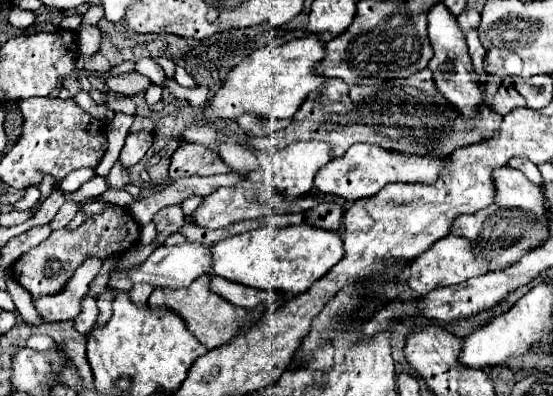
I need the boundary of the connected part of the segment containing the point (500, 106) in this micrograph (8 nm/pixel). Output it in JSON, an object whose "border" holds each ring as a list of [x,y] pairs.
{"border":[[[502,81],[498,93],[492,101],[492,109],[500,115],[506,115],[512,109],[524,107],[524,105],[526,105],[526,101],[524,101],[524,97],[520,97],[520,93],[516,93],[516,87],[510,81]]]}

